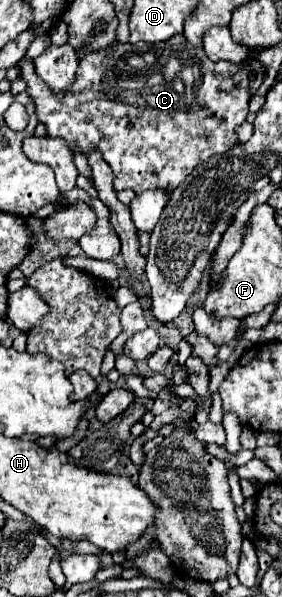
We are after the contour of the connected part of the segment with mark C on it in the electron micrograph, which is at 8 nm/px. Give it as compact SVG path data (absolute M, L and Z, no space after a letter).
M176 34L162 44L120 44L86 54L76 70L76 82L64 94L52 94L44 82L36 76L32 60L22 58L18 62L20 78L28 84L26 92L36 104L36 114L46 124L50 136L64 138L70 146L80 146L86 154L90 146L102 150L106 164L114 172L116 192L130 188L136 194L144 190L168 190L172 192L184 178L210 156L224 154L228 144L238 144L236 128L248 116L248 100L258 90L266 76L266 66L258 60L244 64L212 62L202 48L190 46L190 42Z

